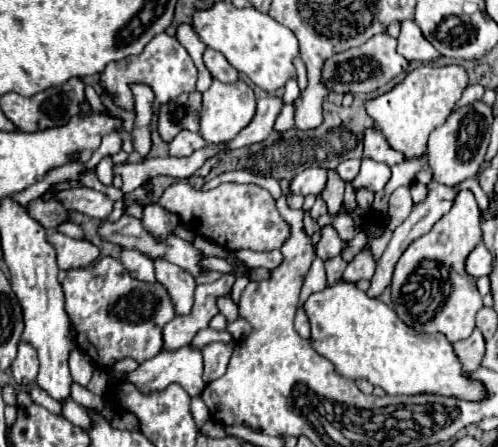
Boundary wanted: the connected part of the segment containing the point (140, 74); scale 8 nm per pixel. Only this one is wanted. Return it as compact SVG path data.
M165 32L157 34L139 56L127 56L119 62L107 64L107 68L101 74L101 86L109 92L111 100L115 102L115 106L133 112L133 92L131 86L133 84L145 84L153 90L155 100L153 100L153 124L157 124L157 112L161 108L161 104L167 104L169 100L177 98L183 92L195 92L195 82L197 82L197 68L191 60L191 56L187 54L187 50L179 44L179 40L175 36L167 36Z

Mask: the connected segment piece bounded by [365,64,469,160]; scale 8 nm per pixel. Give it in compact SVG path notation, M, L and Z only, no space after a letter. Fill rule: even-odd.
M423 64L409 72L403 82L393 86L389 92L367 100L365 110L375 126L381 130L389 146L401 152L407 160L421 158L427 152L427 138L431 130L441 126L447 116L453 112L455 104L459 102L463 90L469 86L469 74L465 68L457 64L449 66L429 66Z

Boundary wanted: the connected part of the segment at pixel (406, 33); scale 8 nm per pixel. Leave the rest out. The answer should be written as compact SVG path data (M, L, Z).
M413 20L401 22L401 32L397 36L397 52L407 60L431 62L437 60L441 54L423 38L419 26Z

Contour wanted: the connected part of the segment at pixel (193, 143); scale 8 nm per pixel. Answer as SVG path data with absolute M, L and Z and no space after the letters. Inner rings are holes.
M179 132L171 142L169 142L169 156L191 156L195 150L203 148L207 142L199 132Z

